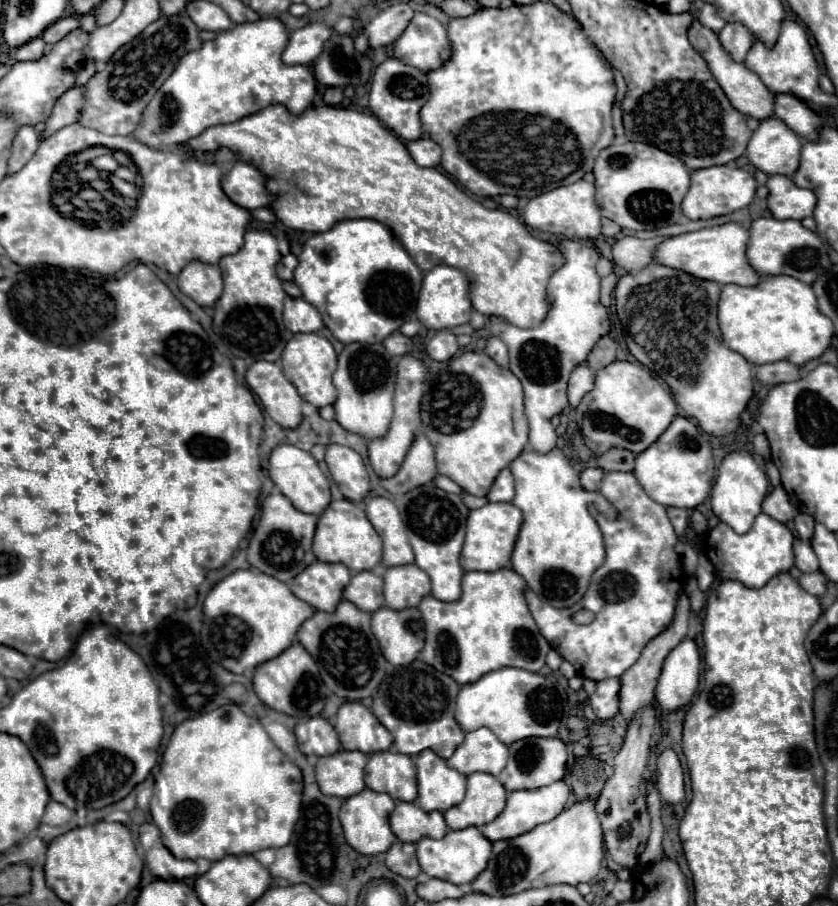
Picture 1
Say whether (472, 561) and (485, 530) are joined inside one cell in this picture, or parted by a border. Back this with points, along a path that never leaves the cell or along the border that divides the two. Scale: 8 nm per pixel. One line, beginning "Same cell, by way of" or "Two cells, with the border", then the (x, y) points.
Same cell, by way of (478, 566)

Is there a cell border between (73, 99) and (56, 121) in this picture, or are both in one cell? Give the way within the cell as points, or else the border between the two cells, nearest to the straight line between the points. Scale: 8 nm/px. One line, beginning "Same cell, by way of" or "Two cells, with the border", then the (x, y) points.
Same cell, by way of (69, 113)

